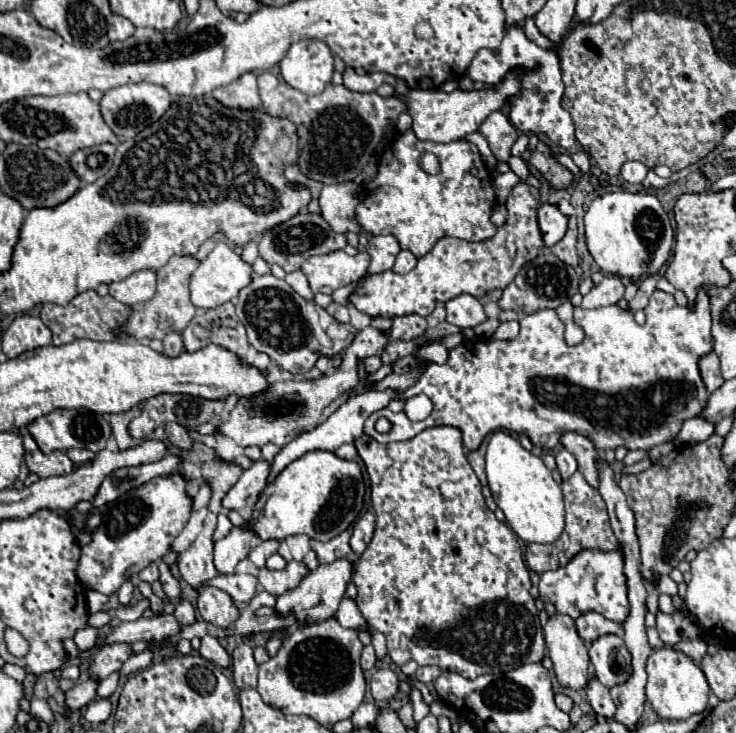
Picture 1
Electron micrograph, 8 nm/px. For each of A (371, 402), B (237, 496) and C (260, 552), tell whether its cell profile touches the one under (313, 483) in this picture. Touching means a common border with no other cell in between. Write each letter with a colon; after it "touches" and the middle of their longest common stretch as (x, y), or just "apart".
A: touches (300, 457)
B: touches (258, 497)
C: touches (270, 539)

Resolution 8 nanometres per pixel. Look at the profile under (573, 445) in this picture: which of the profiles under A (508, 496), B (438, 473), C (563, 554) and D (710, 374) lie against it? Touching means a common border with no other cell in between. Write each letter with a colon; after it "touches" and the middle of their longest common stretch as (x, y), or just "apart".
A: apart
B: apart
C: touches (586, 479)
D: apart

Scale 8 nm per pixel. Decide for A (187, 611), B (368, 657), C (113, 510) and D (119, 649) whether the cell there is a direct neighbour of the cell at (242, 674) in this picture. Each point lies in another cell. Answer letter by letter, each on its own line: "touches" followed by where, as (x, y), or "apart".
A: apart
B: apart
C: apart
D: apart

